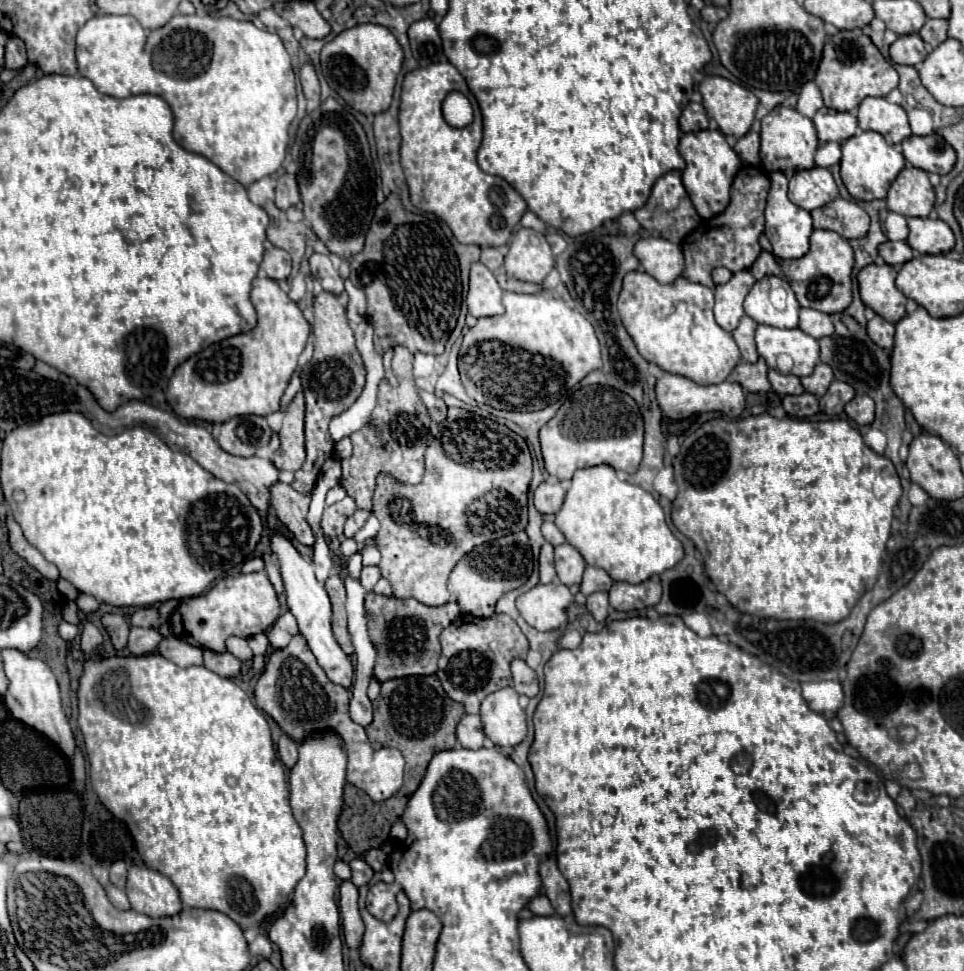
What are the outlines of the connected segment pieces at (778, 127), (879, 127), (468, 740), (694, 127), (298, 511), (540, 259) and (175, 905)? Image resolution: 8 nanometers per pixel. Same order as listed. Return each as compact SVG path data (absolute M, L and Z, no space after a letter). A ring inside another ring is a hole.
M778 105L766 117L760 119L760 125L762 125L762 129L760 129L760 159L762 159L762 167L768 173L782 171L790 179L790 175L794 175L796 171L814 167L814 153L818 149L818 137L816 137L814 123L806 115L798 113L796 109Z
M866 97L858 107L858 127L880 133L886 143L894 145L910 137L906 111L900 105L888 103L884 97Z
M464 715L456 727L456 739L466 749L480 749L484 743L484 731L478 715Z
M688 103L688 107L682 111L682 117L680 117L680 129L684 133L708 129L708 117L700 103Z
M278 481L270 487L270 505L276 509L278 519L288 527L296 541L312 547L314 535L306 523L306 513L310 505L310 495L294 491L290 485Z
M520 227L504 257L506 275L520 281L542 283L552 267L554 255L544 233Z
M132 865L128 869L126 893L132 909L148 917L178 915L182 909L178 889L172 881L146 865Z

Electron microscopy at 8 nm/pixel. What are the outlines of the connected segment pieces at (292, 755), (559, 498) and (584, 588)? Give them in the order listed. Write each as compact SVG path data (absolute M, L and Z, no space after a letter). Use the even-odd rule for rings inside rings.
M282 735L280 741L278 741L278 753L280 753L280 759L282 763L292 769L294 763L298 761L298 745L288 737L288 735Z
M540 483L534 491L534 507L540 513L558 513L564 501L566 489L562 483Z
M586 567L586 575L582 577L582 583L580 583L580 591L584 595L596 593L596 591L608 591L610 587L612 587L612 579L604 569Z

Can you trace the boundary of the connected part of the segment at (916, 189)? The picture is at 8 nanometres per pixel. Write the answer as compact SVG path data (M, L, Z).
M912 165L904 167L888 189L888 209L904 217L928 217L934 207L934 189L928 173Z

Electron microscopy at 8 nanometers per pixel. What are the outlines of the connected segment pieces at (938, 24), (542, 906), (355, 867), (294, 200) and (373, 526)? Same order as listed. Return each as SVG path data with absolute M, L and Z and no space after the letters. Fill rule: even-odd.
M928 19L920 29L920 37L930 49L934 49L948 39L946 31L948 31L948 19Z
M544 893L536 895L534 899L530 899L526 907L528 907L534 915L554 915L554 909L552 909L552 905L550 905L550 901L546 899Z
M354 859L354 861L350 861L350 867L352 867L352 879L350 879L350 881L352 881L356 887L368 885L368 881L370 881L372 875L374 875L372 867L370 867L364 859Z
M284 173L278 177L278 185L276 185L276 199L274 199L276 207L286 211L292 205L300 203L300 193L298 193L298 185L296 185L296 177L290 173Z
M372 515L372 517L366 521L366 525L356 533L354 539L356 539L358 543L362 543L362 541L366 541L368 537L374 537L374 535L378 533L378 529L380 529L380 523L378 523L378 519Z

